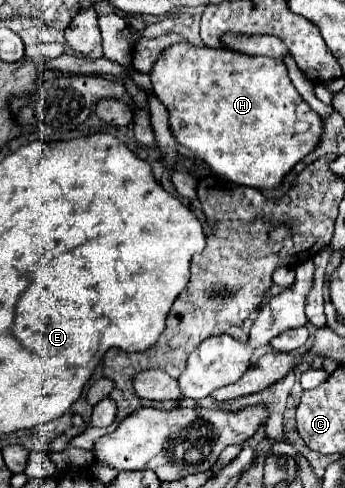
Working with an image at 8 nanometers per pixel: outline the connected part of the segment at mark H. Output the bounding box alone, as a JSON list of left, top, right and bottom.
[150,43,324,189]

